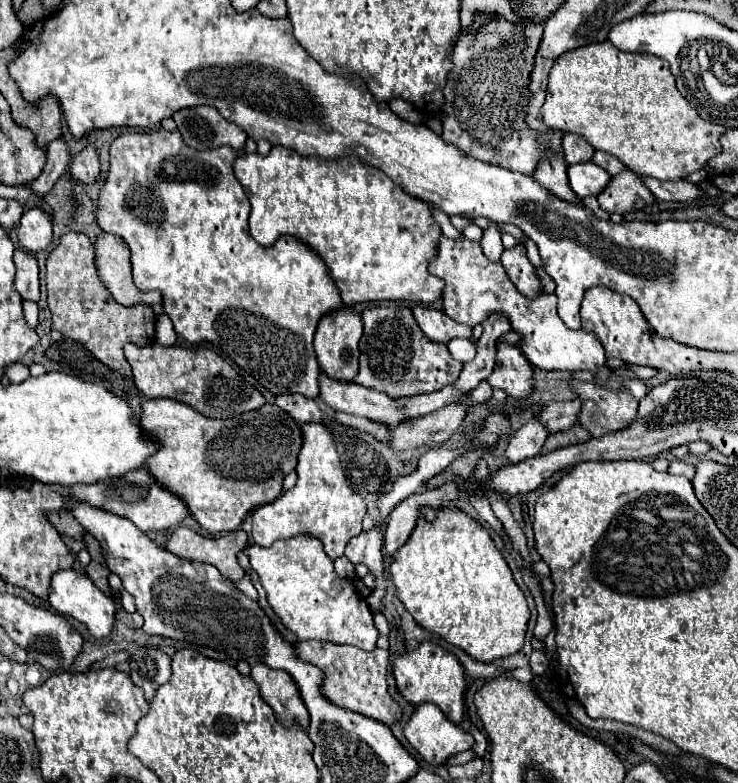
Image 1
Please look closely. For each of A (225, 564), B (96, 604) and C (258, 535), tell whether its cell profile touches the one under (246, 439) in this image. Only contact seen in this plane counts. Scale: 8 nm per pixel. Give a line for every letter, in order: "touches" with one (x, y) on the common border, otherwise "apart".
A: touches (229, 531)
B: apart
C: touches (300, 446)

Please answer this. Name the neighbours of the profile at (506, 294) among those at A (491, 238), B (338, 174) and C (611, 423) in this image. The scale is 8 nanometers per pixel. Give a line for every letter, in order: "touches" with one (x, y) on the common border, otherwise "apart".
A: touches (485, 254)
B: touches (432, 273)
C: touches (616, 388)

